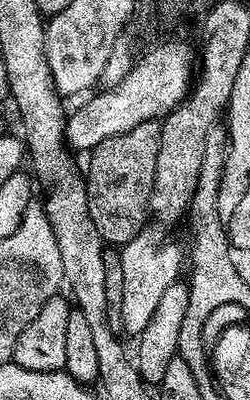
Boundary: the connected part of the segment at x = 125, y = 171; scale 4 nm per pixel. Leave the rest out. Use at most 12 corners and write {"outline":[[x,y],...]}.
{"outline":[[160,123],[88,153],[84,203],[106,245],[140,234]]}

